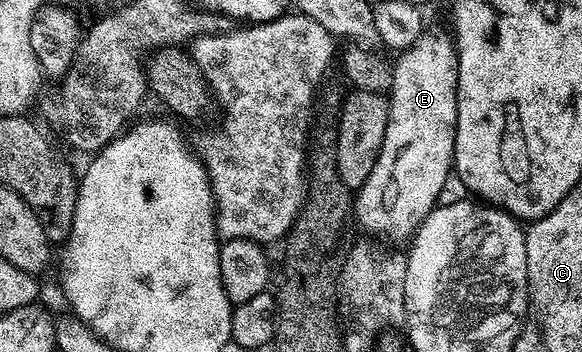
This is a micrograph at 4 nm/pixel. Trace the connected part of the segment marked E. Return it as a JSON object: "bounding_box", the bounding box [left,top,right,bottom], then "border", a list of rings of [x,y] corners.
{"bounding_box":[354,35,458,242],"border":[[[425,35],[418,43],[399,54],[392,68],[392,87],[388,103],[386,139],[382,139],[382,151],[378,151],[378,163],[366,183],[354,197],[354,221],[368,233],[385,237],[388,241],[407,242],[419,230],[423,221],[435,210],[441,200],[440,192],[453,172],[456,155],[456,84],[458,83],[458,59],[456,46],[444,37]]]}

